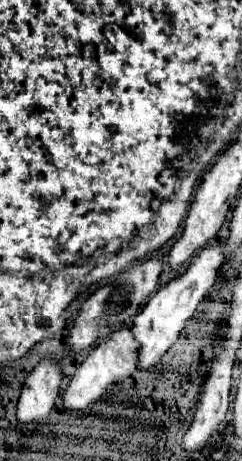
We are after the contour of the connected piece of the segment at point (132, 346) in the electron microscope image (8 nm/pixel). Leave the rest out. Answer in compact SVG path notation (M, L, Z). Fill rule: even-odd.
M124 327L124 329L116 331L116 335L112 335L108 341L100 343L94 351L90 351L90 355L76 369L76 373L70 379L66 391L62 393L62 405L64 407L74 407L76 411L86 411L102 399L102 395L106 393L106 389L112 383L130 377L134 373L134 369L136 369L136 339L132 339L130 329Z

